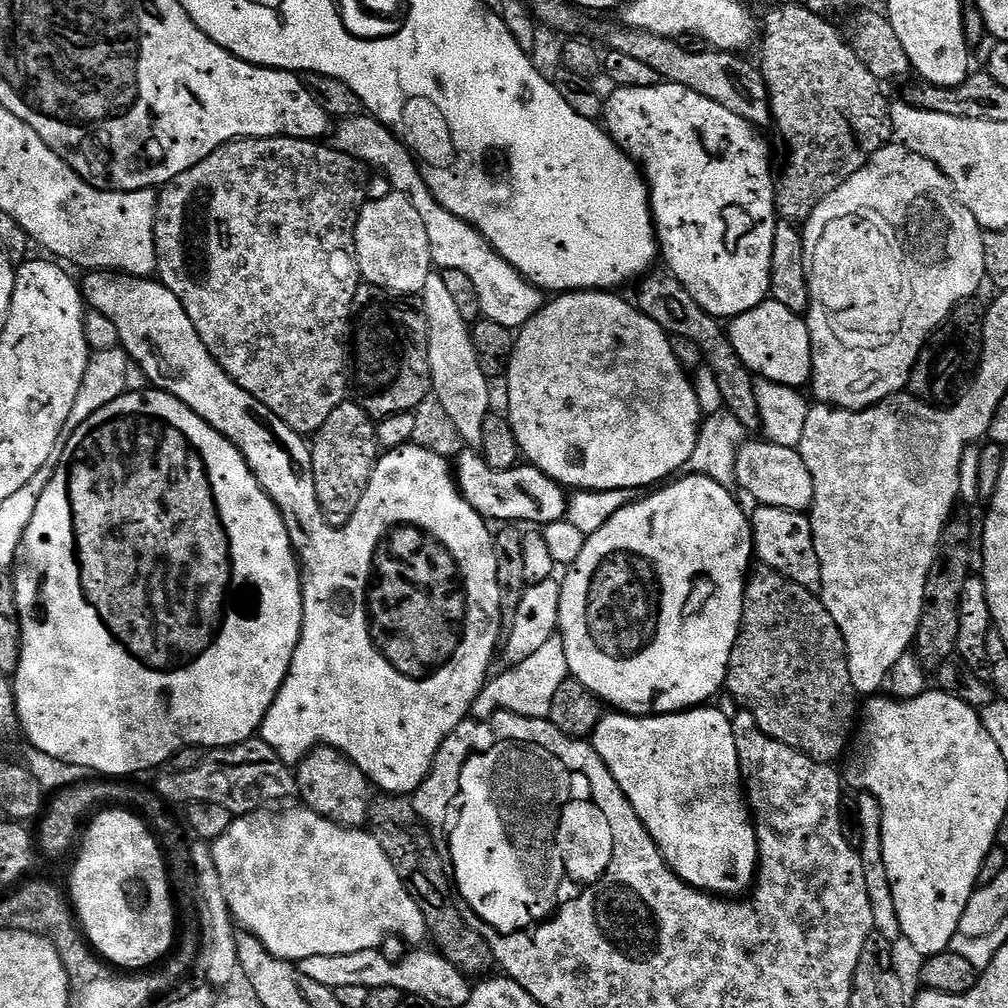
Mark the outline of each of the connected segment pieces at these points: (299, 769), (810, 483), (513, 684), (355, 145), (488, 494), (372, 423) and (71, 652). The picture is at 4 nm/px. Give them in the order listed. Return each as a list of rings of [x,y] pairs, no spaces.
[[[321,746],[294,768],[296,791],[303,807],[344,828],[363,829],[368,823],[368,808],[374,799],[373,785],[337,748]]]
[[[767,438],[749,439],[736,452],[735,483],[749,492],[760,506],[774,506],[791,512],[807,513],[815,500],[814,478],[806,470],[799,451],[790,446],[778,446]]]
[[[554,635],[535,654],[530,654],[526,662],[518,662],[503,669],[501,676],[493,675],[485,683],[472,704],[471,719],[488,720],[496,712],[513,712],[526,718],[547,720],[550,705],[554,703],[554,693],[558,686],[570,678],[566,662],[566,646],[560,635]]]
[[[361,114],[339,121],[338,127],[340,129],[336,132],[334,146],[339,152],[350,154],[350,158],[359,160],[369,169],[377,168],[392,183],[391,187],[395,191],[403,192],[410,198],[414,210],[418,210],[426,226],[433,265],[440,270],[462,270],[462,274],[466,274],[470,277],[470,282],[474,282],[483,319],[498,322],[498,326],[519,330],[526,322],[530,322],[534,314],[540,312],[541,289],[529,284],[518,270],[514,270],[514,266],[510,266],[510,262],[506,262],[506,258],[499,256],[478,229],[450,214],[450,210],[436,201],[422,178],[416,157],[386,125],[380,124],[370,115]]]
[[[464,451],[468,452],[462,453],[457,460],[454,460],[456,486],[466,498],[466,502],[474,506],[479,516],[489,522],[504,520],[500,522],[530,524],[526,526],[543,526],[565,519],[569,493],[549,476],[542,474],[542,470],[533,468],[527,462],[510,469],[496,470],[487,464],[479,451]]]
[[[349,398],[340,403],[338,410],[330,413],[330,418],[326,418],[311,437],[314,490],[324,521],[330,526],[344,528],[354,510],[358,510],[362,494],[366,494],[366,486],[382,452],[380,443],[376,441],[376,425],[377,421],[370,413],[355,399]]]
[[[145,390],[143,392],[125,391],[110,406],[102,406],[98,414],[90,414],[78,430],[74,430],[63,441],[62,451],[55,461],[56,469],[46,486],[42,490],[42,498],[38,498],[38,507],[34,510],[34,518],[30,518],[30,526],[26,526],[26,534],[20,543],[18,563],[14,568],[16,582],[16,616],[20,623],[20,661],[14,673],[14,691],[16,694],[16,718],[22,722],[22,732],[32,736],[36,744],[52,760],[61,760],[64,764],[73,764],[76,768],[89,768],[92,772],[101,772],[104,778],[128,778],[135,772],[148,772],[151,768],[159,769],[175,752],[183,748],[231,748],[234,744],[241,744],[243,740],[251,740],[259,733],[260,723],[266,718],[274,698],[280,693],[282,682],[290,670],[290,662],[294,658],[294,650],[302,634],[302,614],[304,613],[304,590],[302,587],[302,569],[298,557],[292,547],[286,526],[282,522],[280,512],[274,502],[262,490],[262,486],[254,478],[244,455],[236,449],[228,439],[218,430],[214,430],[194,410],[190,410],[178,398],[168,392],[159,390]]]

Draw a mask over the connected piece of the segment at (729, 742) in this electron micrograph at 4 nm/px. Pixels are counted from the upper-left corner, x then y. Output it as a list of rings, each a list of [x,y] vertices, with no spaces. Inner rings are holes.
[[[697,706],[662,716],[630,716],[612,710],[601,716],[590,743],[614,774],[614,782],[634,806],[634,814],[654,838],[662,858],[684,884],[720,898],[740,898],[751,889],[758,867],[756,825],[740,778],[732,722],[726,715],[715,706]]]

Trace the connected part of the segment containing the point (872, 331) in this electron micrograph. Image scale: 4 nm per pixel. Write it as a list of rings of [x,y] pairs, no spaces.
[[[889,142],[880,148],[862,170],[858,170],[834,194],[828,197],[812,211],[810,218],[803,225],[804,249],[806,250],[806,266],[808,267],[808,289],[810,290],[810,302],[806,313],[806,323],[810,342],[812,343],[812,378],[810,389],[817,397],[819,403],[830,404],[834,408],[851,408],[859,410],[880,404],[883,400],[903,393],[908,387],[908,381],[912,379],[912,369],[916,366],[916,360],[924,351],[932,332],[947,316],[951,317],[957,306],[971,301],[972,295],[980,288],[980,283],[985,283],[986,254],[984,253],[985,229],[966,210],[959,196],[952,188],[952,184],[922,154],[914,154],[914,150],[905,148],[899,142]]]

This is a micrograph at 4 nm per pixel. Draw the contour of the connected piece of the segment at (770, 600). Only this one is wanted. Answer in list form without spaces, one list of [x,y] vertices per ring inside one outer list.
[[[761,567],[759,571],[753,571],[744,586],[742,622],[730,654],[726,692],[735,698],[743,711],[754,714],[767,736],[820,764],[832,764],[845,755],[858,720],[858,693],[854,690],[854,682],[850,682],[842,630],[838,630],[838,622],[830,618],[830,610],[826,610],[817,593],[787,580],[773,568]]]

